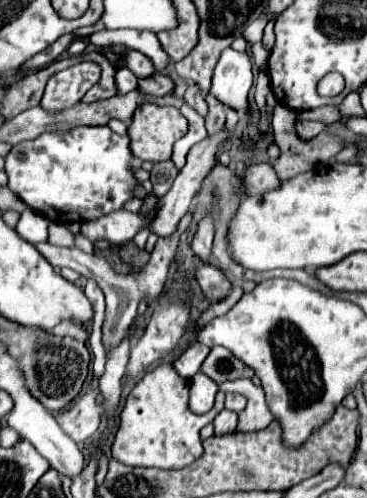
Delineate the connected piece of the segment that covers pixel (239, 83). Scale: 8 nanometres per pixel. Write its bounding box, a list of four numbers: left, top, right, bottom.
[210,49,252,115]

